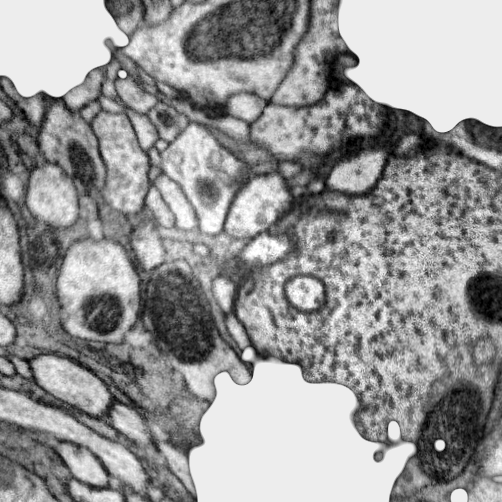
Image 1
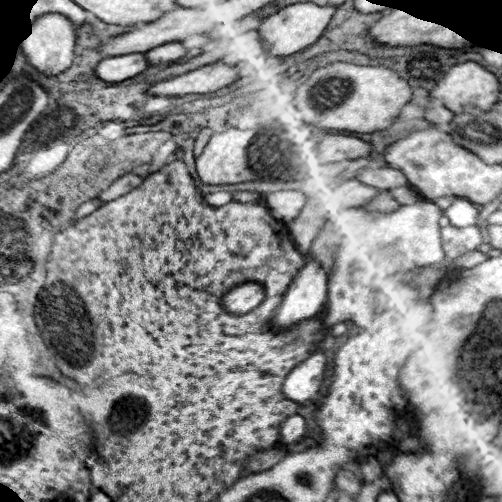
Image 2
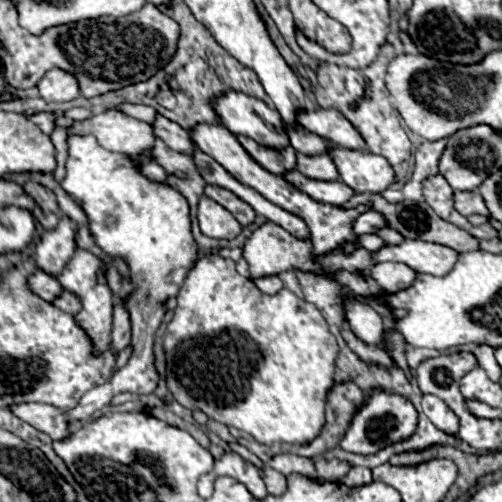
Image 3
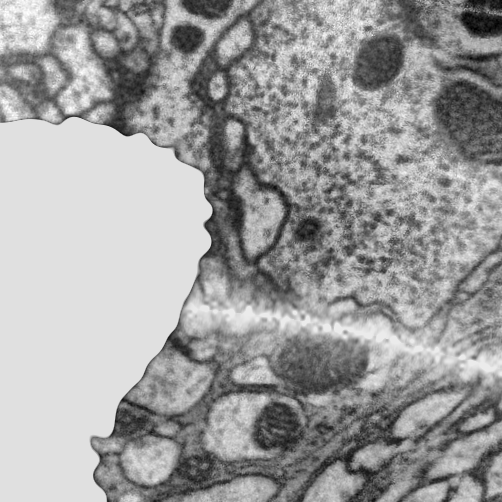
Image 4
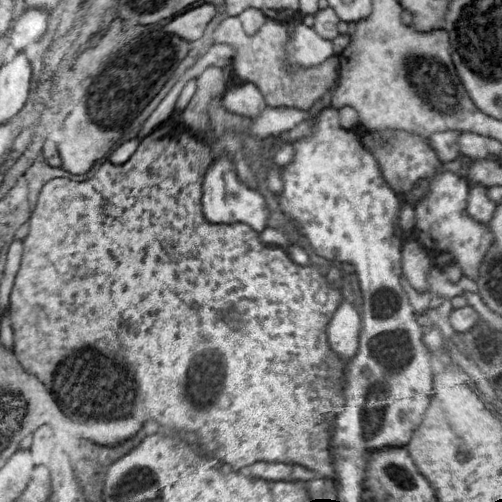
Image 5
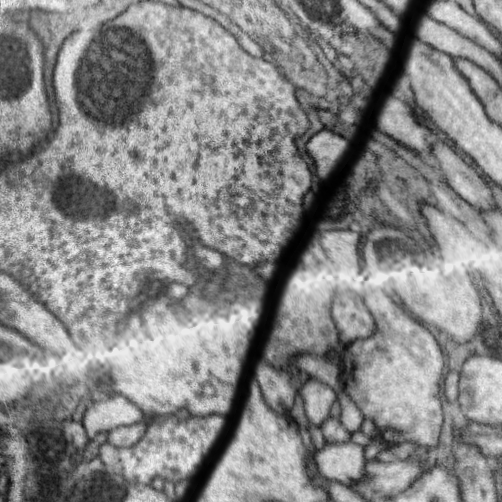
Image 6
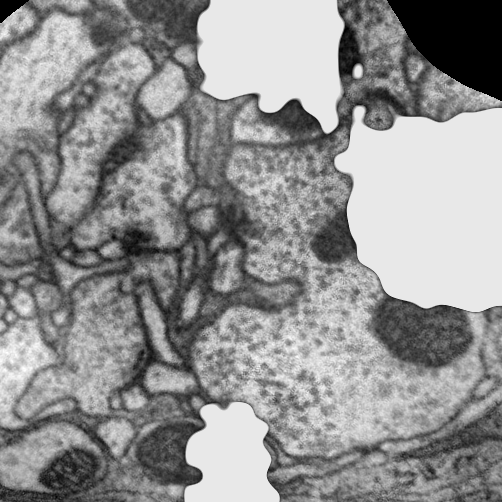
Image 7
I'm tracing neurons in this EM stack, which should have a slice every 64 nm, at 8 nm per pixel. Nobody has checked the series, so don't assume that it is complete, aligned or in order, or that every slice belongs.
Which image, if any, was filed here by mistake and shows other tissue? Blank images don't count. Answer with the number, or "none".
3

